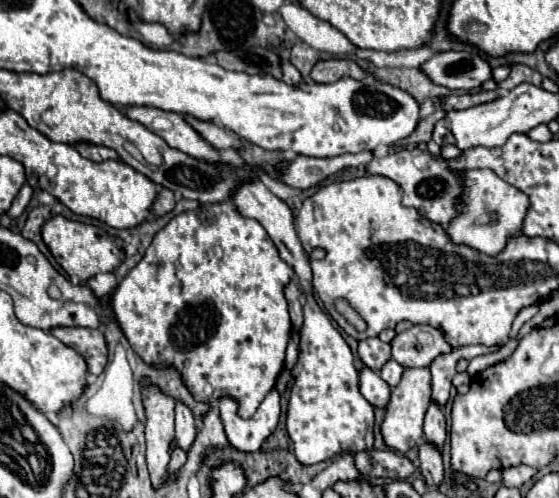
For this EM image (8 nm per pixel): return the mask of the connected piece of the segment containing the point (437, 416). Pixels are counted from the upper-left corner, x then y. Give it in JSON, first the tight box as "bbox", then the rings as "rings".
{"bbox":[423,402,445,450],"rings":[[[431,402],[427,416],[425,416],[425,426],[423,426],[423,438],[429,444],[435,444],[439,450],[443,450],[445,444],[445,416],[443,410]]]}

